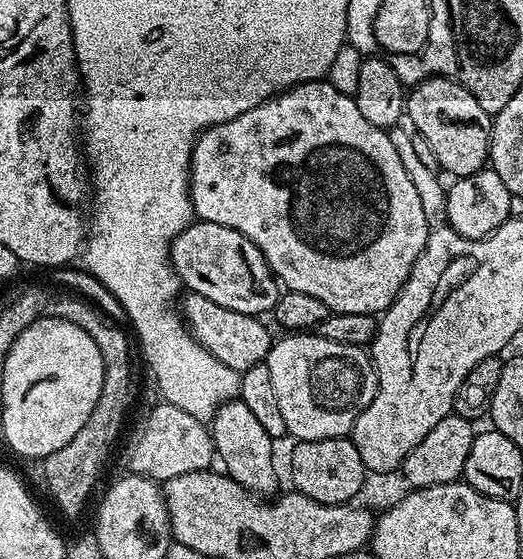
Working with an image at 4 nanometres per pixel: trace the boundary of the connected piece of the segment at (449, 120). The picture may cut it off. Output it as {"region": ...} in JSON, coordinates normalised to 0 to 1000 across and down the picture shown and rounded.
{"region":[[[832,138],[797,150],[778,168],[774,211],[782,225],[834,274],[839,301],[860,317],[901,313],[924,304],[937,283],[941,208],[918,195],[918,181],[887,152],[868,141]]]}

